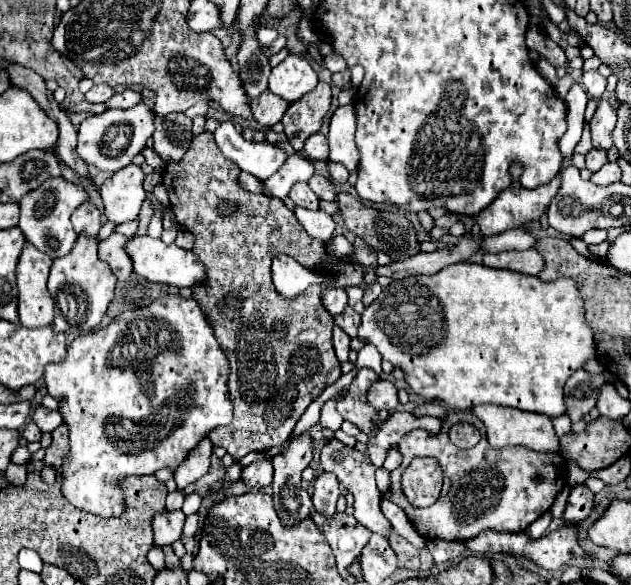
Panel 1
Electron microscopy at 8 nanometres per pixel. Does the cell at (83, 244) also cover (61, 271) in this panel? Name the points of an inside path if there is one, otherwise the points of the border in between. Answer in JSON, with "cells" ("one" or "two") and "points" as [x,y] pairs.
{"cells":"one","points":[[70,258]]}

